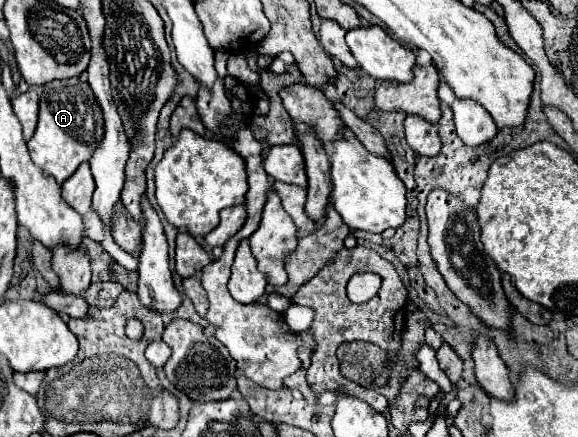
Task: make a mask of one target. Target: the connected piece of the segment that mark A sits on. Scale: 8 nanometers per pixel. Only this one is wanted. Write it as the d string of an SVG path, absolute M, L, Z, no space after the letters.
M87 76L69 80L55 80L45 84L39 108L39 124L33 138L27 142L31 160L55 176L57 184L63 184L81 162L87 162L93 150L103 140L103 114L93 90L87 84Z

